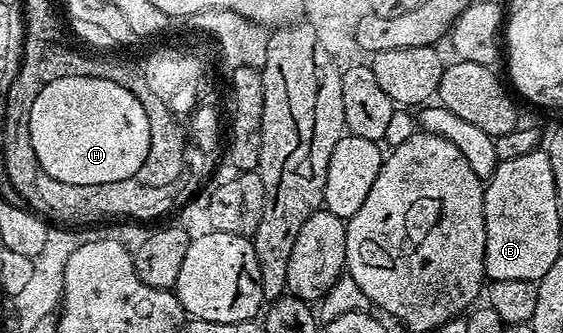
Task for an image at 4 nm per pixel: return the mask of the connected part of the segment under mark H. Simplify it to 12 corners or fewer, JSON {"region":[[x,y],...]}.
{"region":[[111,79],[52,80],[30,109],[64,184],[135,177],[146,107]]}

